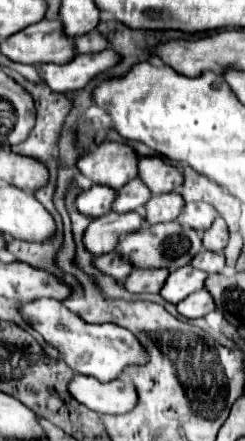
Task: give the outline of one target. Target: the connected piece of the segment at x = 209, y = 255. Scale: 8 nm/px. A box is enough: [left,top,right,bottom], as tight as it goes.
[192,250,224,274]

